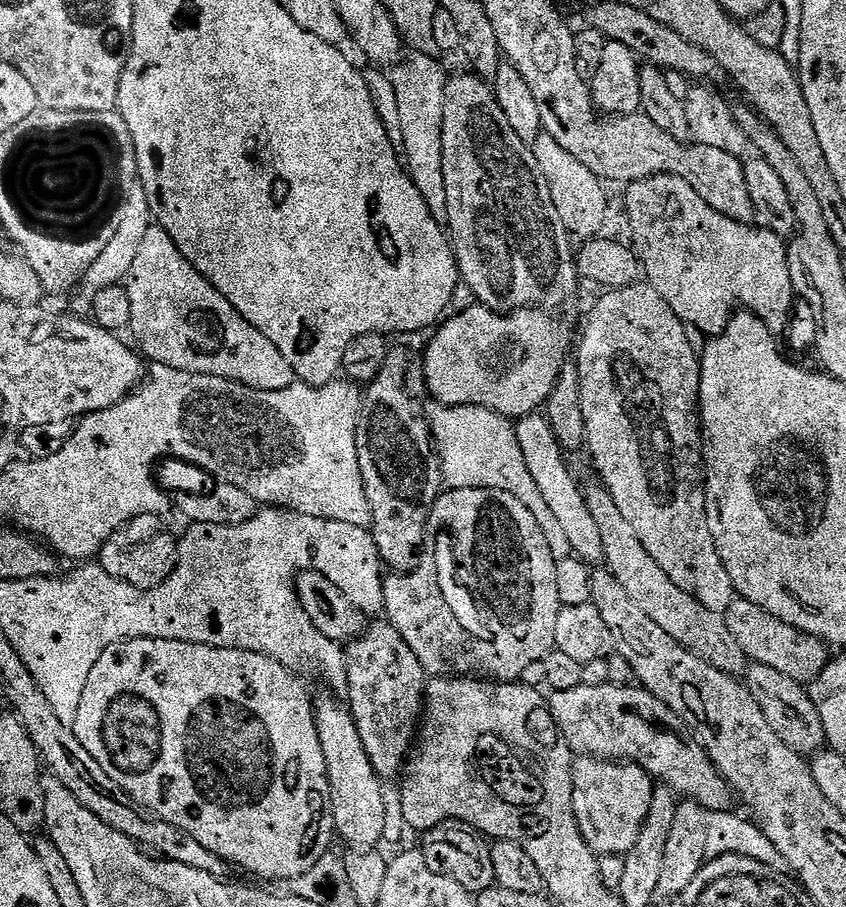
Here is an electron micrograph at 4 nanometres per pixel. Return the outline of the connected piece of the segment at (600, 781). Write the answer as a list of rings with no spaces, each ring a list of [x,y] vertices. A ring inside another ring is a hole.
[[[584,758],[575,765],[572,781],[576,787],[576,817],[590,850],[600,858],[628,856],[639,842],[652,811],[653,777],[631,762]]]

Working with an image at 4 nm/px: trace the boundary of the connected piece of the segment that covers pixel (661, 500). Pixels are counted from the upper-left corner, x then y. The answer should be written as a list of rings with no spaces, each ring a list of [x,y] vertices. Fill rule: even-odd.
[[[635,282],[627,288],[617,288],[610,295],[607,301],[600,303],[596,313],[591,314],[589,324],[583,325],[584,337],[579,337],[578,352],[580,348],[580,361],[574,364],[575,371],[580,373],[580,405],[582,406],[582,418],[584,419],[584,438],[586,441],[586,452],[592,455],[596,463],[596,472],[605,488],[618,502],[618,510],[626,517],[626,522],[634,526],[634,534],[646,546],[650,558],[662,566],[662,570],[686,594],[690,594],[706,610],[726,614],[730,610],[732,601],[737,599],[736,587],[732,584],[730,574],[722,562],[722,558],[716,553],[716,537],[713,525],[710,523],[710,501],[706,495],[706,465],[704,463],[704,449],[702,447],[702,429],[700,426],[700,356],[698,348],[692,345],[690,329],[687,324],[682,323],[666,306],[662,294],[654,290],[647,282]]]

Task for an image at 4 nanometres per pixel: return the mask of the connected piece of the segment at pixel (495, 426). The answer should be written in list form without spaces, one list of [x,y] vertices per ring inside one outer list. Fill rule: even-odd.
[[[432,401],[428,410],[433,427],[436,428],[436,436],[439,436],[440,448],[443,448],[445,472],[452,485],[455,488],[502,490],[506,494],[514,494],[514,498],[518,498],[518,502],[522,502],[526,510],[530,510],[530,514],[538,518],[542,530],[548,535],[554,558],[558,562],[573,559],[570,538],[566,536],[561,523],[554,516],[554,510],[550,510],[549,503],[542,496],[534,474],[530,474],[530,466],[526,466],[515,423],[494,410],[473,404],[450,406]]]

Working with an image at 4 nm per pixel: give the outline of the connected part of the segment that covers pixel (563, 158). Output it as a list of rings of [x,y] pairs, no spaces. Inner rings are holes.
[[[541,134],[531,145],[532,153],[540,176],[548,184],[550,198],[556,207],[556,219],[573,237],[581,236],[581,241],[589,241],[599,237],[605,230],[604,223],[608,220],[608,196],[603,192],[602,182],[593,172],[586,170],[578,158],[566,154],[554,138]]]

